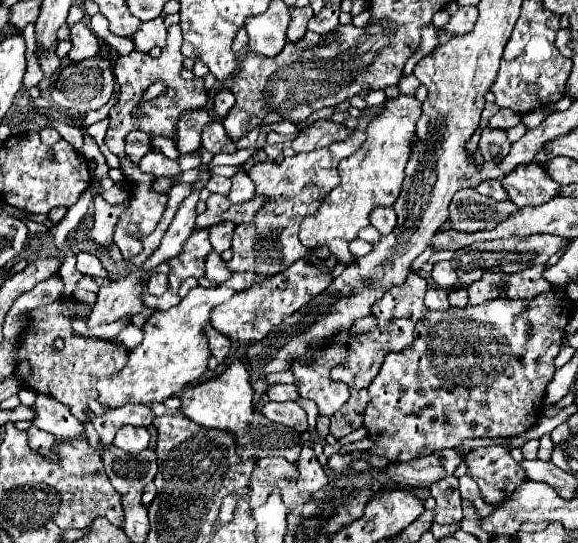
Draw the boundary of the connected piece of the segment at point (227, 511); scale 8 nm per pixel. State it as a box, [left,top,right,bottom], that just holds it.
[219,498,235,524]

